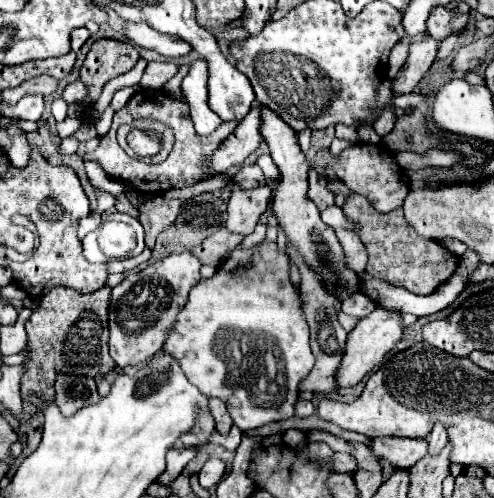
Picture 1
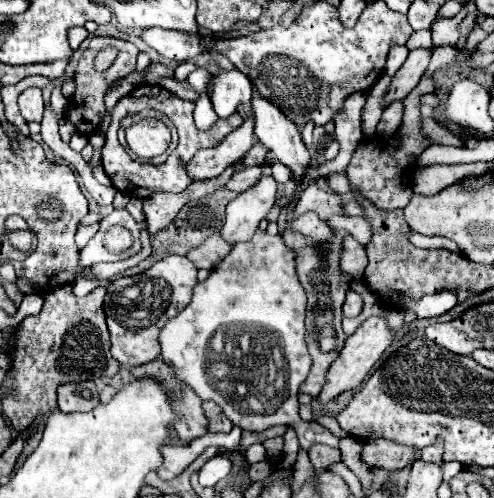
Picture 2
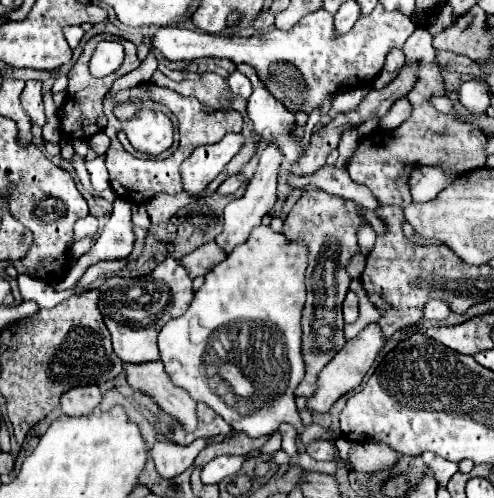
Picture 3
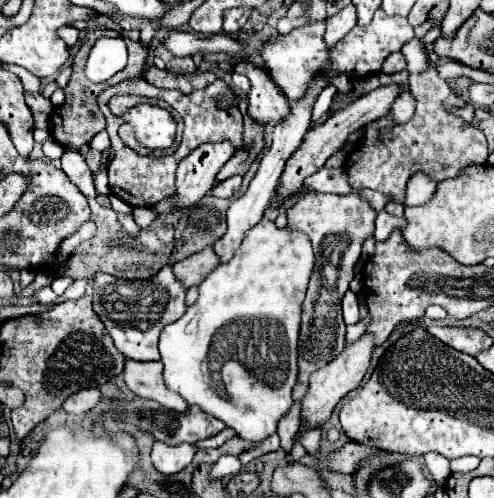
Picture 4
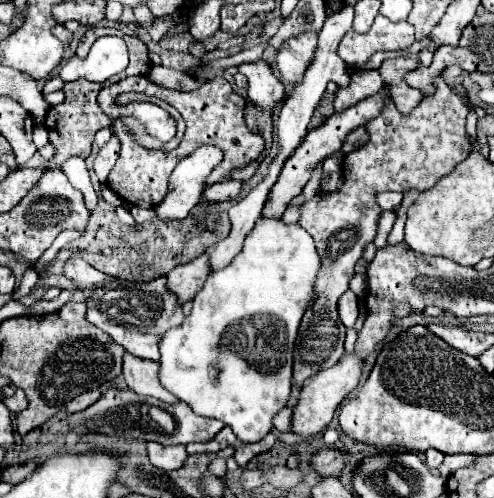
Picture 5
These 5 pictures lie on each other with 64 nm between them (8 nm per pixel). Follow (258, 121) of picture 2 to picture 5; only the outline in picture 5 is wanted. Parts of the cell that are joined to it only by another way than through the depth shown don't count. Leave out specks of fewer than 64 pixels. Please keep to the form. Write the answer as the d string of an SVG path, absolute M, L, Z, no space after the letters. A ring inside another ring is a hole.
M264 60L240 64L238 70L248 78L248 100L260 108L276 108L284 96L282 82L274 76L272 66Z

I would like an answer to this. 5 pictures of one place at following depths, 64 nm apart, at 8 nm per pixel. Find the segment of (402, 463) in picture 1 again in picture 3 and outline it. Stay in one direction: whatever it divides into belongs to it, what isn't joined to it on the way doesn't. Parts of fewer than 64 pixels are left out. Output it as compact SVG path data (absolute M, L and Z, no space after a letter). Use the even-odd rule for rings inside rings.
M352 444L348 462L354 472L374 472L394 466L402 456L386 444Z

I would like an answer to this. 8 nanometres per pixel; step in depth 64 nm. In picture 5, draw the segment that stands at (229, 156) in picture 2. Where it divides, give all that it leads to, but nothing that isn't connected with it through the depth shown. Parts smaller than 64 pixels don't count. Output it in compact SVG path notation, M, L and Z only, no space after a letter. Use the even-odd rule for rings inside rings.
M200 146L192 156L184 158L168 180L168 194L154 208L160 220L182 220L200 202L206 176L222 162L222 150Z

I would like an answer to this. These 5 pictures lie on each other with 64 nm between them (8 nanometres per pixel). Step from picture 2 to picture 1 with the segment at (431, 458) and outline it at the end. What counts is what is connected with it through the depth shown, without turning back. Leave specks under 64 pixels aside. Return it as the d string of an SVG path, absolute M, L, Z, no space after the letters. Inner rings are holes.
M436 424L432 434L428 436L428 454L440 454L442 448L446 446L446 442L448 442L448 436L444 432L444 426Z

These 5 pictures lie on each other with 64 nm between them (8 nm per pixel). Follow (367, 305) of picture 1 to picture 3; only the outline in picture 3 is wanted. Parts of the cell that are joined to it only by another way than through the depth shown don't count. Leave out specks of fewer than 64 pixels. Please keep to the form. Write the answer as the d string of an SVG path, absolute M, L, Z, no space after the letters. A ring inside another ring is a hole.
M352 290L346 294L342 310L344 310L344 320L346 322L356 322L356 318L358 318L358 296Z

